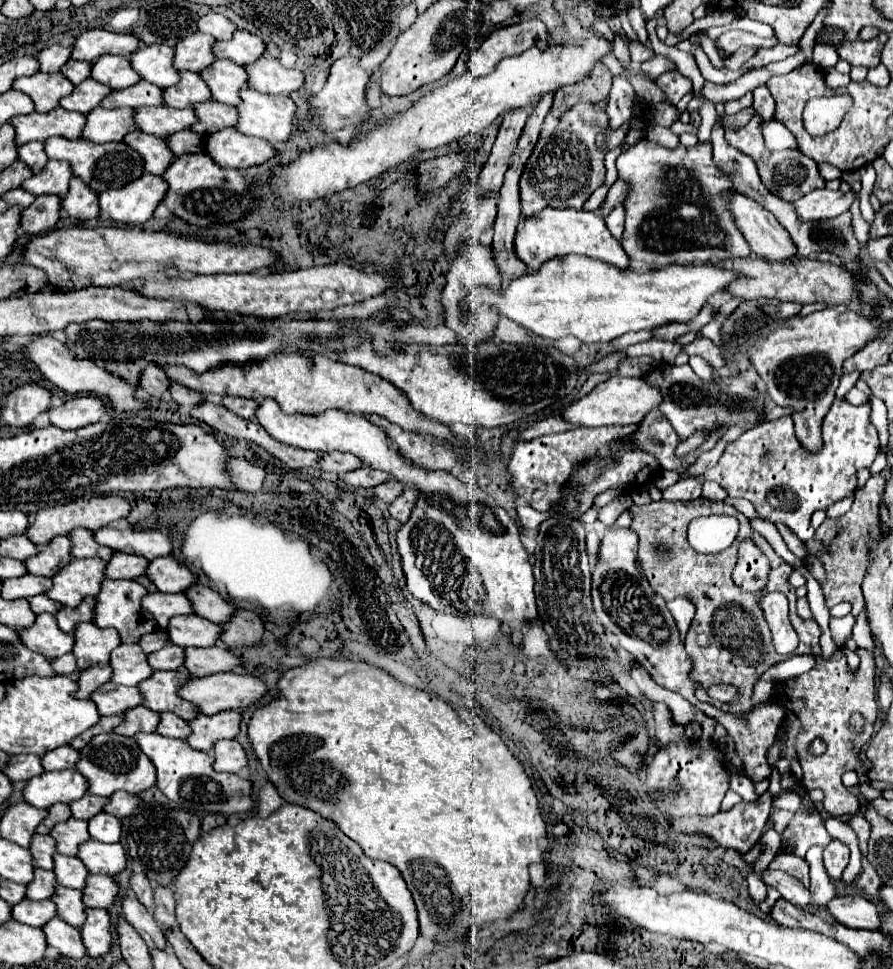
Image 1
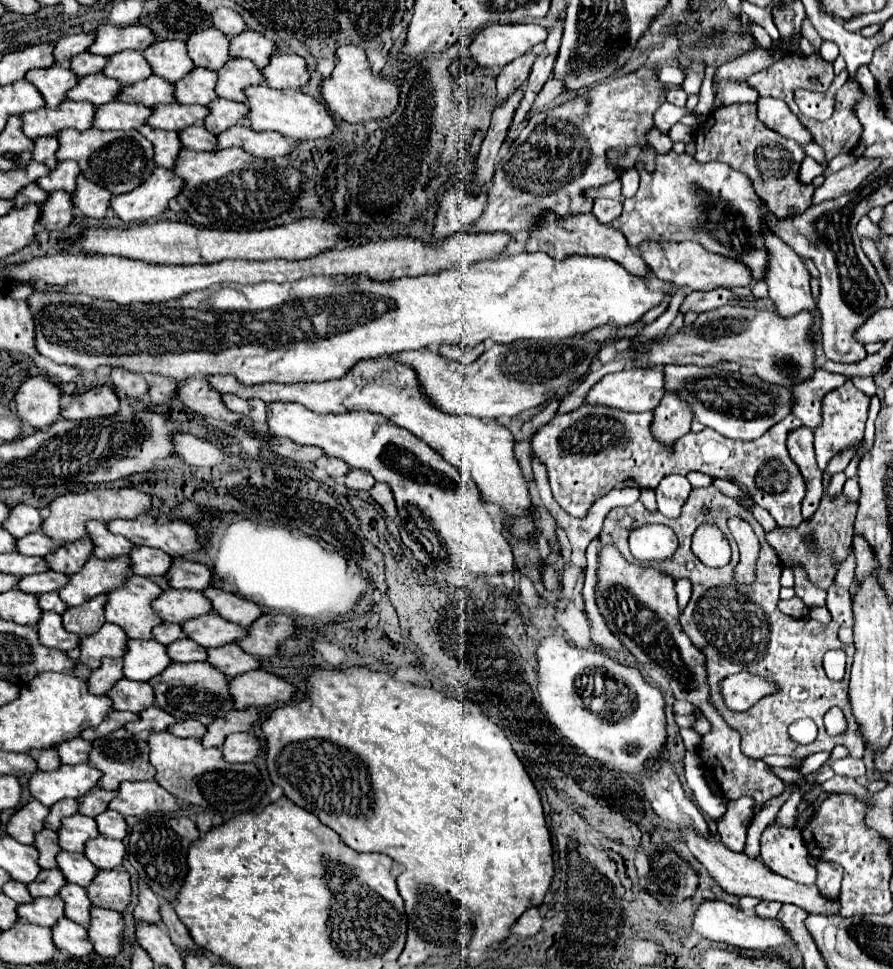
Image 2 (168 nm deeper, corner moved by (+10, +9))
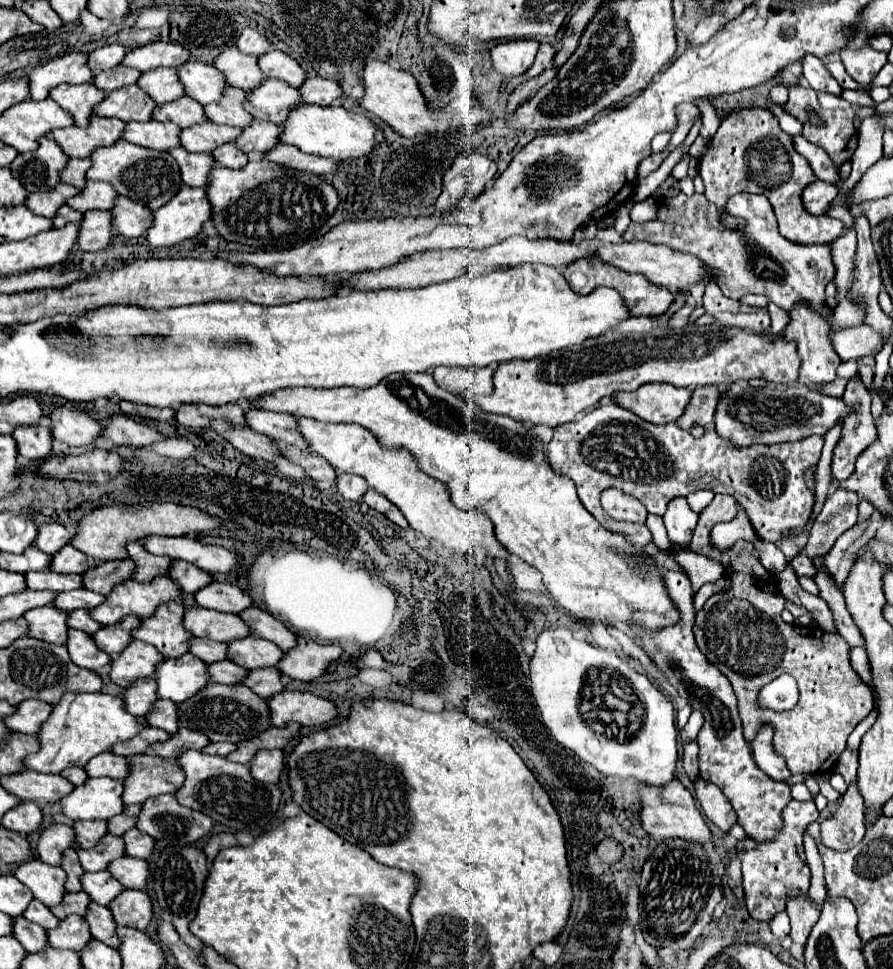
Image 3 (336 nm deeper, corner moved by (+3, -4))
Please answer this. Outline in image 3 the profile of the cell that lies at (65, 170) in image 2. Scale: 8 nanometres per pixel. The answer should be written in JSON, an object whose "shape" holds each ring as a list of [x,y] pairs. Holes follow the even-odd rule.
{"shape":[[[87,181],[87,187],[81,189],[79,197],[73,197],[67,205],[75,211],[91,211],[91,209],[113,209],[117,191],[113,185],[103,181]]]}

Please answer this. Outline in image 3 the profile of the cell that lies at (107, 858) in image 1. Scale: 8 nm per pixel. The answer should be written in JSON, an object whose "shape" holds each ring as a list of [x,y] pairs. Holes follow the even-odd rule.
{"shape":[[[121,857],[115,859],[109,865],[109,871],[113,877],[125,887],[125,889],[143,889],[149,881],[149,865],[143,859],[137,857]]]}

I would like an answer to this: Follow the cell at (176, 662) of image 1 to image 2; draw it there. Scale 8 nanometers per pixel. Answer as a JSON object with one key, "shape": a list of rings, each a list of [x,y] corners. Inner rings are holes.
{"shape":[[[176,640],[174,644],[168,644],[166,646],[166,652],[172,660],[176,662],[202,662],[206,660],[206,648],[198,646],[194,640]]]}

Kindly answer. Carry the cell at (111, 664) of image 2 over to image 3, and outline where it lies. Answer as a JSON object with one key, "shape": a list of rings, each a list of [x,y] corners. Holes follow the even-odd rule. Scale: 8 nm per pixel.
{"shape":[[[153,677],[137,681],[123,693],[127,701],[127,711],[135,713],[135,717],[145,717],[153,711],[153,703],[157,701],[157,683]]]}

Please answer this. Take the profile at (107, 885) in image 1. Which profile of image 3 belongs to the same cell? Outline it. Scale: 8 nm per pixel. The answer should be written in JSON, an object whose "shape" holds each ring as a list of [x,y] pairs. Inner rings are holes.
{"shape":[[[125,889],[111,905],[109,905],[117,925],[135,927],[139,931],[145,931],[147,925],[153,919],[153,905],[145,891]]]}

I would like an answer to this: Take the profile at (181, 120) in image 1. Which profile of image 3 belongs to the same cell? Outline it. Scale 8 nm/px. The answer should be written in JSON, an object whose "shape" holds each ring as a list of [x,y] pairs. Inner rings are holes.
{"shape":[[[203,123],[203,125],[193,125],[191,129],[183,129],[181,141],[183,147],[191,153],[211,153],[219,145],[233,143],[241,135],[239,127],[229,127],[229,125],[217,125],[217,123]]]}

